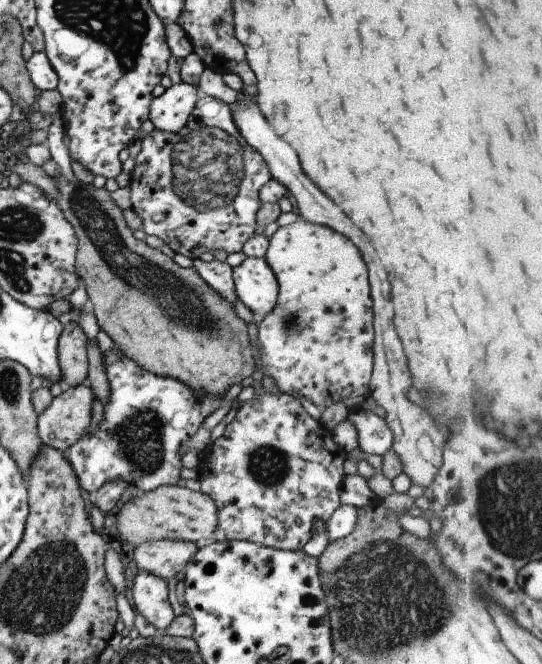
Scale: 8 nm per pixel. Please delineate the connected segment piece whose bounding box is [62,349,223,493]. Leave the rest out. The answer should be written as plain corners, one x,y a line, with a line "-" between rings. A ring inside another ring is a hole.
112,349
103,354
102,365
109,384
109,400
103,406
101,422
99,426
88,430
73,446
69,446
65,452
62,452
67,464
75,472
81,490
92,493
105,482
113,482
113,480
123,480
127,486
137,488
140,493
155,490
161,485
176,485
182,468
179,448
183,446
183,442
191,438
210,412
214,412
219,407
223,394
221,396
203,394
197,398
193,390
183,382
169,376
145,375
131,358
121,356
119,352

